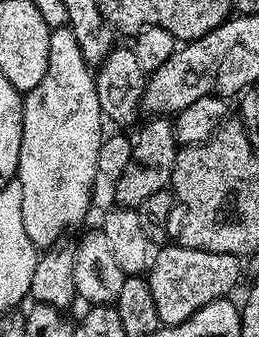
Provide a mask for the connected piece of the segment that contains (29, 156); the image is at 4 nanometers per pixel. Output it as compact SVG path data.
M68 27L53 29L50 33L50 47L47 51L47 68L46 74L42 76L42 80L34 88L34 90L25 93L23 106L23 126L22 138L19 146L19 166L17 168L16 182L22 194L22 224L23 229L26 230L26 236L30 239L33 245L38 250L46 250L53 247L62 237L60 237L68 226L74 226L80 223L88 212L90 204L90 196L94 186L95 178L98 178L98 154L102 141L102 134L100 134L100 120L103 121L104 115L100 109L98 96L96 92L96 85L93 73L90 71L88 62L81 53L81 48L77 44L77 39L74 38L73 32Z

